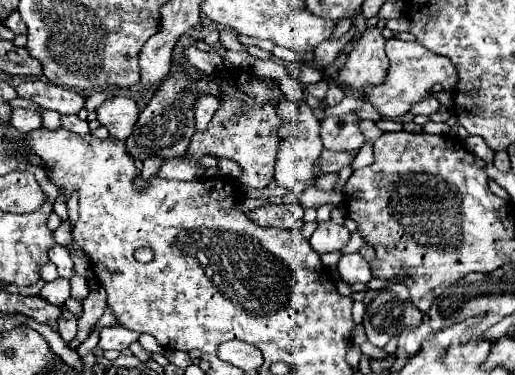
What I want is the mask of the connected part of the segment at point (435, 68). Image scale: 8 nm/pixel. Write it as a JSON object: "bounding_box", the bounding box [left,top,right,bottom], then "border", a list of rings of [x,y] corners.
{"bounding_box":[366,39,458,119],"border":[[[388,39],[386,55],[390,59],[390,69],[388,69],[386,81],[378,87],[368,87],[366,93],[370,97],[370,103],[388,119],[406,115],[414,103],[424,99],[424,95],[428,95],[432,91],[432,85],[436,85],[436,83],[440,83],[446,91],[454,91],[454,87],[456,87],[458,75],[456,75],[456,67],[452,65],[452,61],[428,51],[426,47],[422,47],[418,43]]]}

